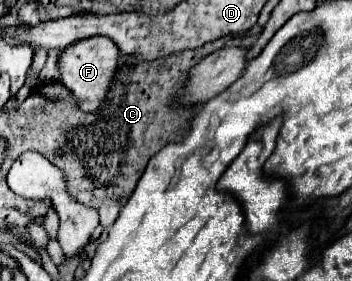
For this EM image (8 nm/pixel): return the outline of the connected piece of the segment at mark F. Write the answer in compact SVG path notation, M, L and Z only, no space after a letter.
M107 37L81 39L81 41L73 43L71 47L67 47L63 51L61 61L59 61L63 85L71 93L75 93L75 97L79 99L79 107L83 111L87 111L87 113L99 113L103 109L103 105L107 103L107 97L109 97L117 67L119 67L119 49Z

